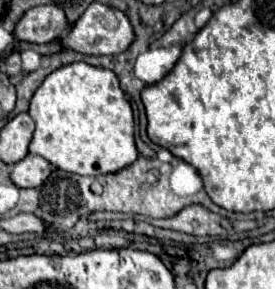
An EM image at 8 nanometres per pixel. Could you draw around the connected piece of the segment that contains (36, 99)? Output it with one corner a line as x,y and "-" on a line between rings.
73,62
57,68
35,90
29,106
29,116
35,120
35,134
29,144
29,152
43,156
55,168
83,176
99,176
117,172
137,160
137,148
133,140
133,110
123,90
119,88
117,76
107,68
89,66
85,62

